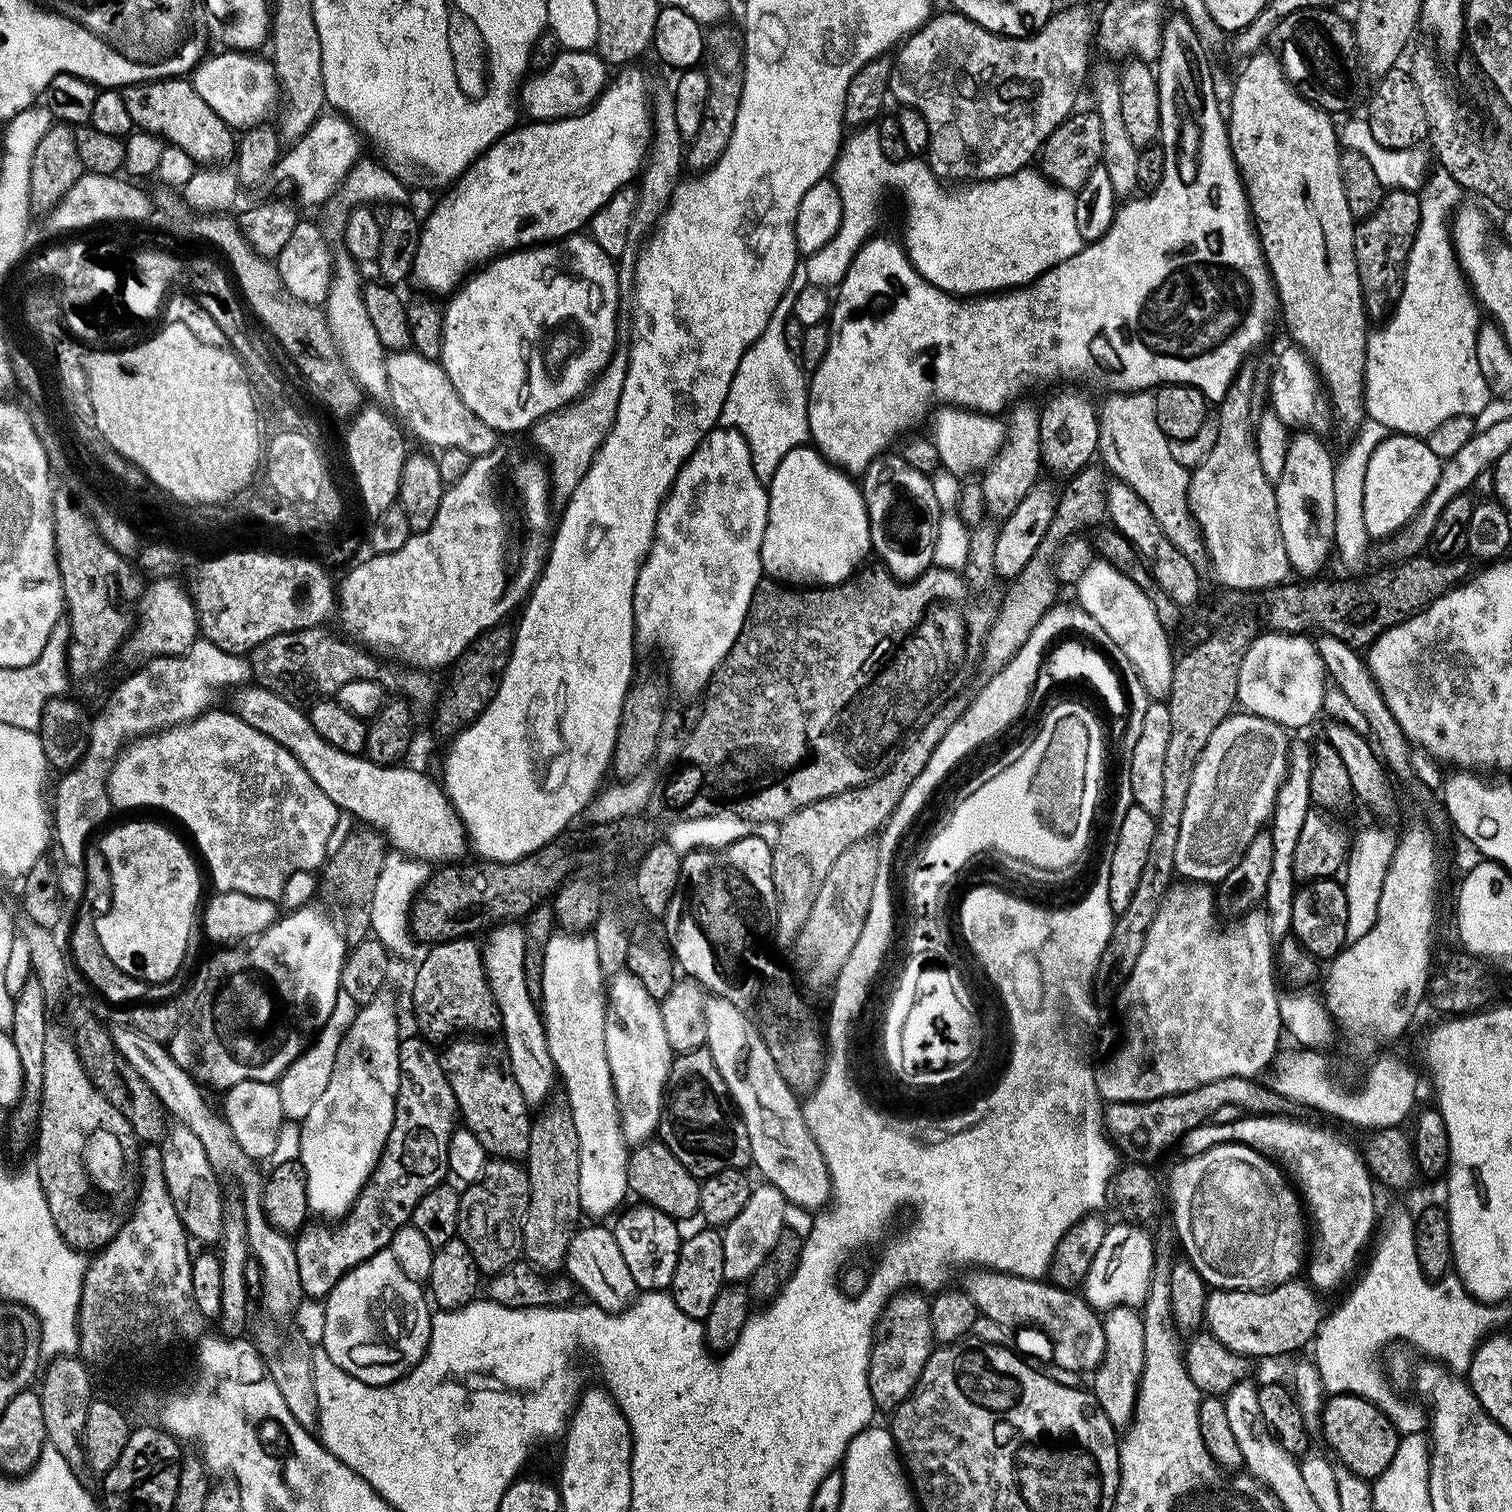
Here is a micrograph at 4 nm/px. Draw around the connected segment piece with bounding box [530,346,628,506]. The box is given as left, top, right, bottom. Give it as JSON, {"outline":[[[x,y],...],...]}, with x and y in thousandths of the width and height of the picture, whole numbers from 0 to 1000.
{"outline":[[[408,229],[402,241],[394,248],[394,251],[382,264],[378,265],[374,269],[352,280],[351,284],[352,294],[358,299],[356,301],[361,305],[364,315],[364,328],[367,333],[368,331],[368,334],[375,333],[382,319],[385,319],[388,311],[390,311],[401,287],[403,287],[406,282],[406,276],[409,274],[409,266],[411,266],[411,255],[414,255],[415,244],[415,230]]]}

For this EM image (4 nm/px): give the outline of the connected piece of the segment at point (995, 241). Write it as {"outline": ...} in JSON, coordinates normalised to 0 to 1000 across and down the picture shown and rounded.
{"outline":[[[572,83],[565,85],[563,88],[563,91],[562,89],[558,93],[552,109],[552,121],[557,131],[557,149],[554,155],[552,155],[552,157],[549,157],[549,160],[544,163],[544,165],[533,170],[534,184],[532,175],[526,175],[507,218],[504,218],[504,221],[493,231],[493,234],[491,234],[491,239],[488,239],[485,253],[483,253],[483,258],[478,269],[476,278],[478,282],[487,283],[488,287],[493,290],[496,303],[499,306],[499,313],[501,313],[501,316],[506,319],[510,318],[512,311],[515,311],[515,306],[517,306],[517,303],[520,303],[522,298],[534,294],[536,291],[533,269],[535,252],[527,236],[520,229],[519,214],[524,208],[526,197],[534,188],[554,189],[557,184],[560,184],[562,173],[566,170],[569,163],[580,153],[579,140],[582,138],[582,129],[587,124],[595,127],[598,132],[597,161],[601,168],[601,173],[605,176],[610,185],[633,197],[645,197],[679,189],[690,180],[694,180],[698,175],[703,175],[710,168],[715,167],[718,161],[716,155],[713,155],[713,146],[710,144],[711,129],[707,125],[700,124],[692,118],[690,114],[679,110],[675,114],[659,119],[646,119],[637,123],[625,123],[610,105],[601,104],[593,108],[587,106],[586,102],[583,102],[583,97],[581,97],[581,88],[581,84]]]}

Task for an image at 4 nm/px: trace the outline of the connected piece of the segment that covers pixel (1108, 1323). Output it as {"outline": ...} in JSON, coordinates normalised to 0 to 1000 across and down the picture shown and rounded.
{"outline":[[[738,864],[735,865],[731,868],[729,871],[730,877],[729,881],[731,882],[731,893],[730,894],[729,901],[728,904],[723,908],[722,916],[721,920],[724,924],[729,933],[734,938],[736,943],[747,942],[748,938],[751,934],[752,919],[753,918],[753,913],[755,907],[757,905],[757,901],[757,881],[757,874],[755,870],[748,864]]]}

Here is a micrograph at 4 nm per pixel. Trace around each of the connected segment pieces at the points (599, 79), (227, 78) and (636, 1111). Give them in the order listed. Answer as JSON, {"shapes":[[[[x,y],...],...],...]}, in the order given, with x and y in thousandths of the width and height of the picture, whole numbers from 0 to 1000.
{"shapes":[[[[375,33],[371,34],[370,37],[368,37],[366,41],[362,45],[358,46],[354,48],[353,51],[351,50],[346,54],[345,58],[343,61],[346,75],[350,76],[350,79],[356,81],[358,79],[371,79],[376,76],[381,76],[382,74],[388,73],[392,70],[393,67],[397,63],[402,56],[402,51],[401,52],[401,47],[402,44],[397,39],[396,35],[394,34],[388,33]]],[[[146,33],[132,43],[128,44],[126,48],[126,52],[128,60],[131,60],[131,63],[147,81],[149,81],[154,86],[163,86],[169,82],[174,82],[178,79],[177,76],[182,75],[184,71],[184,67],[186,65],[185,55],[183,54],[183,44],[179,39],[171,40],[169,36],[166,34],[153,34]]],[[[415,642],[404,646],[401,655],[401,669],[399,671],[399,691],[401,700],[403,701],[403,708],[405,711],[405,721],[407,723],[409,730],[410,741],[413,745],[417,743],[437,743],[437,737],[440,727],[442,708],[444,706],[446,695],[441,688],[440,681],[438,679],[438,672],[437,665],[425,653],[425,649],[419,647]]]]}

